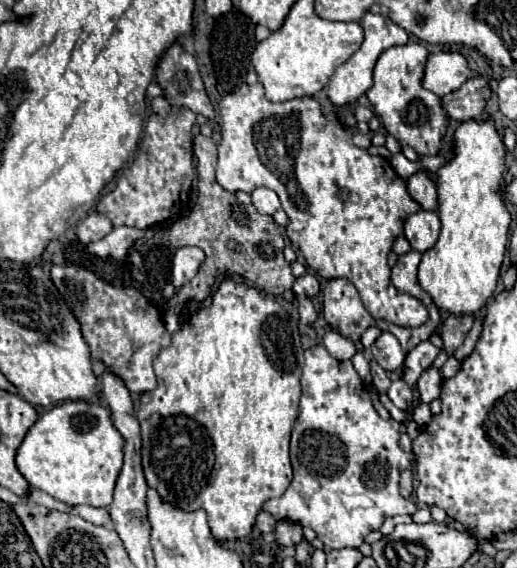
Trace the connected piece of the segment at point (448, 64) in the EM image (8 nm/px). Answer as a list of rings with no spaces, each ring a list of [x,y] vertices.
[[[436,52],[428,56],[422,84],[434,94],[446,96],[458,90],[468,78],[472,78],[472,70],[460,52]]]

